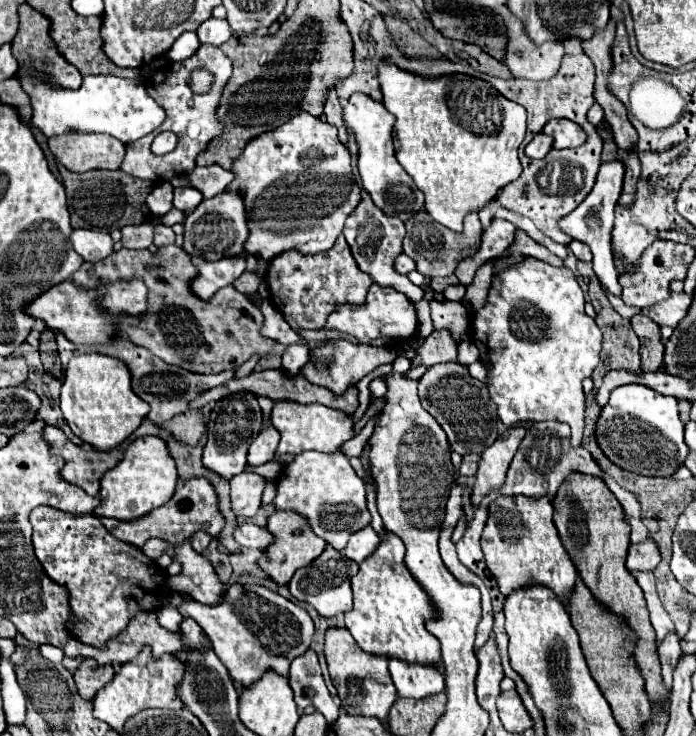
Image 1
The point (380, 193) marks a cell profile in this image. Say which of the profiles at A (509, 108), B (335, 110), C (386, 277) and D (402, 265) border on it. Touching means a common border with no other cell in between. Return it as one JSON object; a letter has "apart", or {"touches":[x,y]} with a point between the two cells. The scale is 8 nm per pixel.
{"A":{"touches":[398,160]},"B":{"touches":[342,118]},"C":{"touches":[380,208]},"D":"apart"}

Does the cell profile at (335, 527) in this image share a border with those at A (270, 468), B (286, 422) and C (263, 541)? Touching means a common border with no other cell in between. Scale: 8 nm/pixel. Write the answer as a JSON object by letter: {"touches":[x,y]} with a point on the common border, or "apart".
{"A":{"touches":[281,472]},"B":{"touches":[317,451]},"C":"apart"}

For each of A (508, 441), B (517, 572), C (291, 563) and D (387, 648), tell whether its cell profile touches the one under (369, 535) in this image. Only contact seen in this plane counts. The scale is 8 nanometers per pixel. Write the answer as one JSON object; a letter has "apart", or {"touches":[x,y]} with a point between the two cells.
{"A":"apart","B":"apart","C":"apart","D":{"touches":[372,552]}}

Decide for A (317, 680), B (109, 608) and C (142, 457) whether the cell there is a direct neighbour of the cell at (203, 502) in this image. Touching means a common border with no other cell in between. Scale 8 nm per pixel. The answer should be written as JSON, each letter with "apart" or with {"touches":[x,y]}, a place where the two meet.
{"A":"apart","B":{"touches":[125,542]},"C":{"touches":[154,508]}}

